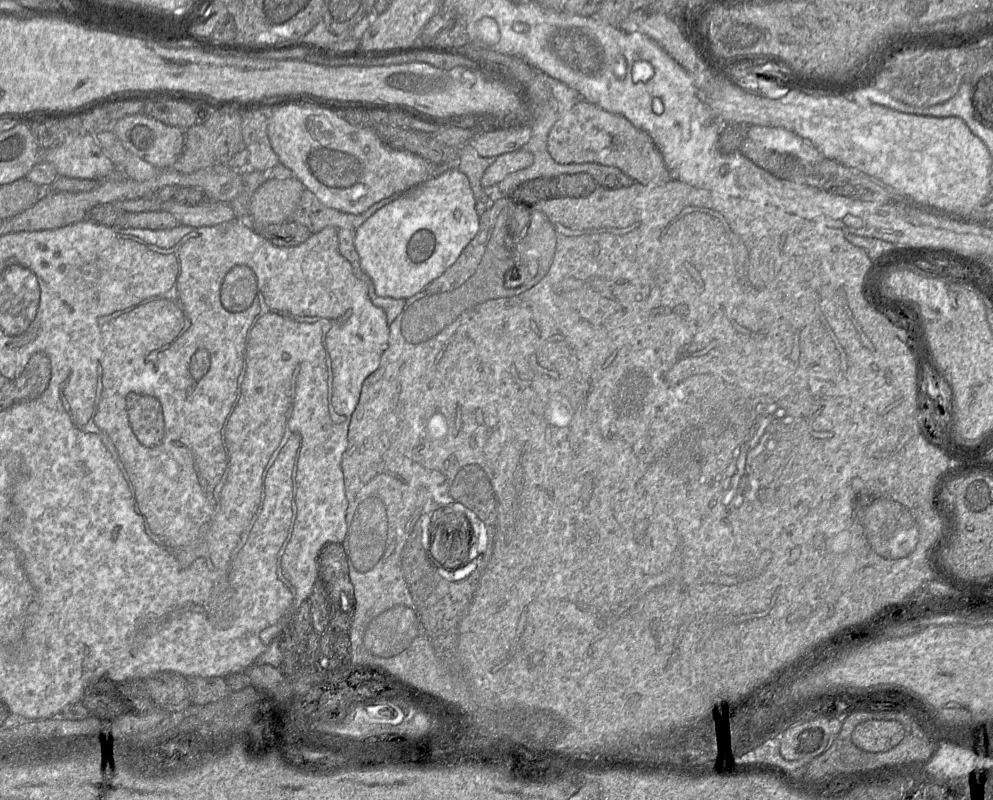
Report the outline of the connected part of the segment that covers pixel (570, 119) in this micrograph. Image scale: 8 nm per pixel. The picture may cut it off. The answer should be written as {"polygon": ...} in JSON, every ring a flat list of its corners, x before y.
{"polygon":[[580,98,549,132,547,148,558,163,593,162,614,166,635,182,659,184,673,178,650,135,622,115,608,112]]}

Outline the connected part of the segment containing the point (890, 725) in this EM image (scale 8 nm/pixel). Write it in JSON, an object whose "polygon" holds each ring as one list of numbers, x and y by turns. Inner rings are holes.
{"polygon":[[867,720,852,732,852,743,871,753,887,752,905,737,904,726,896,720]]}

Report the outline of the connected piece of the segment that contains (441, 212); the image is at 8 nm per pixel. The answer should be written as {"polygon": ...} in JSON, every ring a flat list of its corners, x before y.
{"polygon":[[453,168,437,177,428,178,377,210,357,230,355,249,361,267,371,278,378,296,407,300,453,265,478,230,479,215,468,178,458,168]]}

